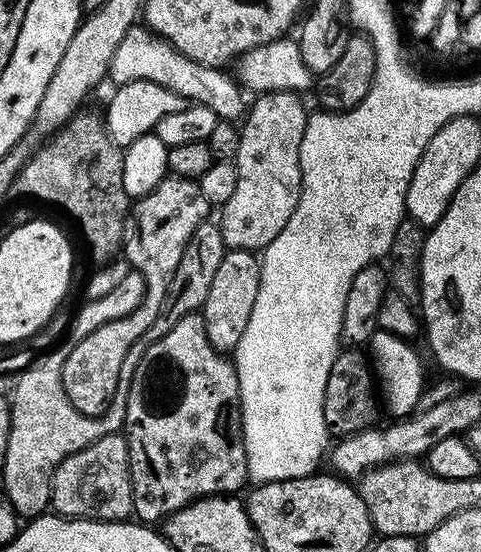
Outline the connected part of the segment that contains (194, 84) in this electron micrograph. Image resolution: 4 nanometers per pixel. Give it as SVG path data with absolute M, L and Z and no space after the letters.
M135 24L125 33L116 53L112 56L108 76L113 85L124 83L152 82L169 88L170 91L184 96L187 102L211 108L221 121L239 121L248 109L245 93L238 82L221 67L202 65L184 56L170 42L142 24Z

